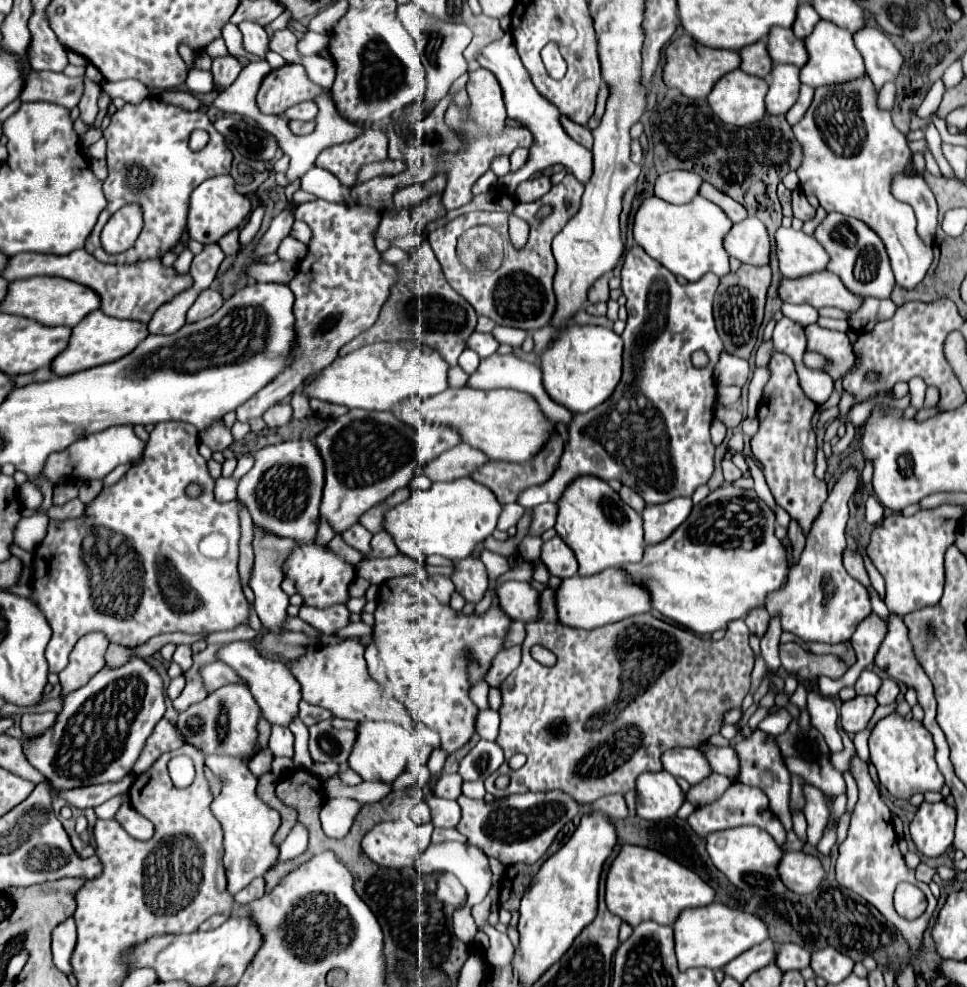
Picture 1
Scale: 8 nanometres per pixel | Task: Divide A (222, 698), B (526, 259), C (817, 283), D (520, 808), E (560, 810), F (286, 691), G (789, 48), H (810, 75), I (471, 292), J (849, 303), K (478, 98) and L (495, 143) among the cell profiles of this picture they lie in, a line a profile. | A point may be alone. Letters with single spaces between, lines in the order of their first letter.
A
B I
C J
D E
F
G
H
K L

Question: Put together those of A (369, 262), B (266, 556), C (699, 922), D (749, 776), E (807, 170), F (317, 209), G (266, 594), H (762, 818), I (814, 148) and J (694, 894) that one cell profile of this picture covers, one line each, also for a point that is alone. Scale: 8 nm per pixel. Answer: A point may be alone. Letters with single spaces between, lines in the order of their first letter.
A F
B G
C
D
E I
H
J

